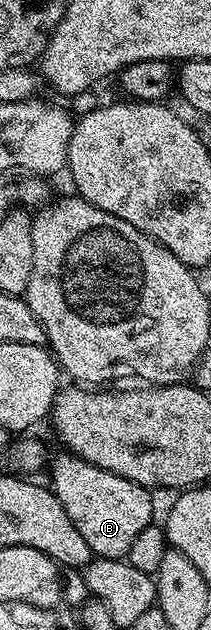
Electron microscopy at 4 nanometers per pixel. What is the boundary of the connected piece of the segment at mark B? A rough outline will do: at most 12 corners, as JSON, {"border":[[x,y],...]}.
{"border":[[70,452],[50,489],[97,558],[126,559],[152,491]]}

